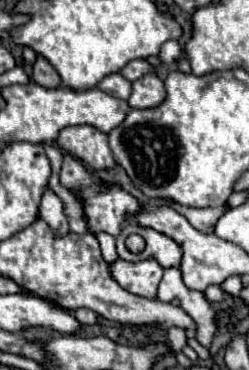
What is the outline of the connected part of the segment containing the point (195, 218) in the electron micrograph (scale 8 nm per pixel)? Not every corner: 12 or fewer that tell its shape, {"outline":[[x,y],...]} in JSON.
{"outline":[[169,202],[199,232],[211,234],[215,222],[227,210],[219,208],[187,208]]}

